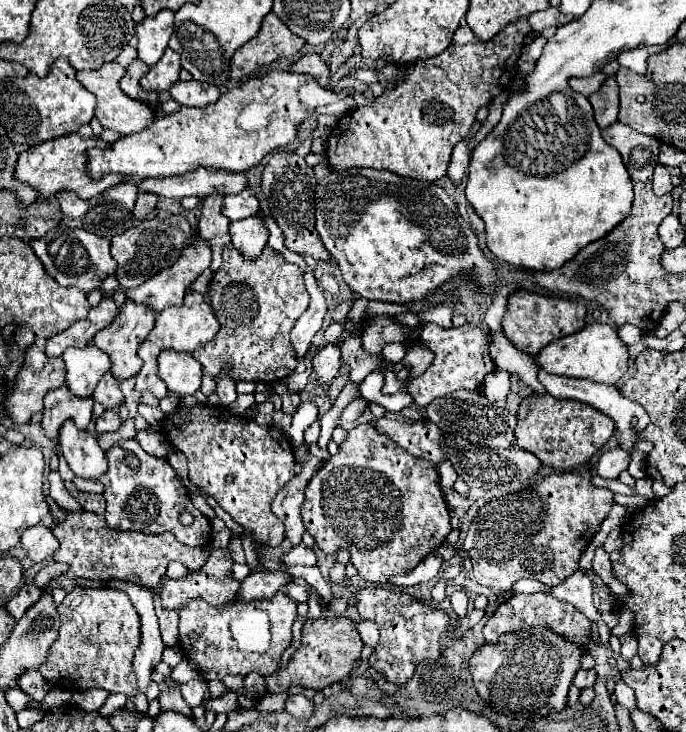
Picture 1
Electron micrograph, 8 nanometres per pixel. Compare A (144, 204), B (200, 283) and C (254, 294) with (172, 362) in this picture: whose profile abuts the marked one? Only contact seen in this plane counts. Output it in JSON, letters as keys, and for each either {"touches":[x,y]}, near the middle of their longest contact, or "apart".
{"A":"apart","B":"apart","C":{"touches":[198,362]}}

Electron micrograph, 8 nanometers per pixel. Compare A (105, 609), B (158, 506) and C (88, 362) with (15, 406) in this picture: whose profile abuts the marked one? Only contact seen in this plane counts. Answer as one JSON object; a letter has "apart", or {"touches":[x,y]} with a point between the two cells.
{"A":"apart","B":"apart","C":{"touches":[63,369]}}

